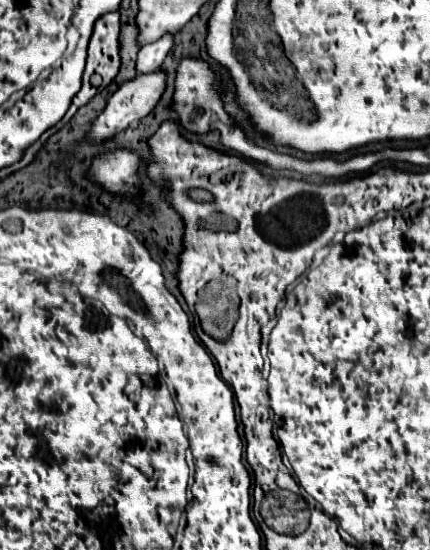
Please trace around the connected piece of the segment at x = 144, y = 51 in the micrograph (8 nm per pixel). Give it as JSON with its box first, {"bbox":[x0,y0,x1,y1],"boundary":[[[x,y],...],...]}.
{"bbox":[136,33,174,73],"boundary":[[[164,33],[164,37],[160,37],[158,41],[144,45],[138,51],[138,59],[136,59],[138,73],[150,73],[156,67],[160,67],[172,47],[174,47],[174,35],[172,33]]]}

